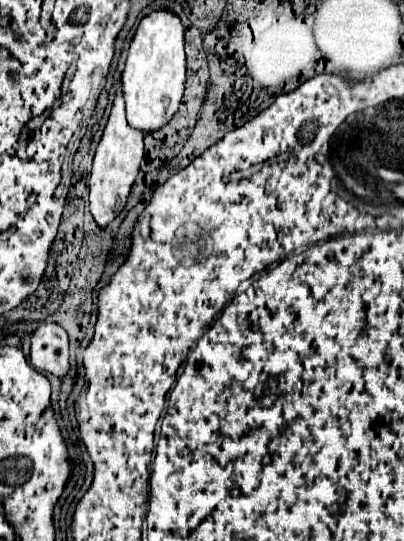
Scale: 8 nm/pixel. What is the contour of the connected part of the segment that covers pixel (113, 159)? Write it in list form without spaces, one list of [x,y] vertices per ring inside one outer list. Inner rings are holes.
[[[118,89],[118,95],[114,99],[114,107],[110,113],[110,119],[106,123],[104,135],[100,139],[100,145],[94,155],[92,175],[90,175],[90,213],[100,229],[108,227],[124,209],[130,189],[136,181],[136,175],[140,171],[140,163],[144,159],[144,135],[136,129],[130,129],[124,113],[124,101],[122,101],[122,89]]]

